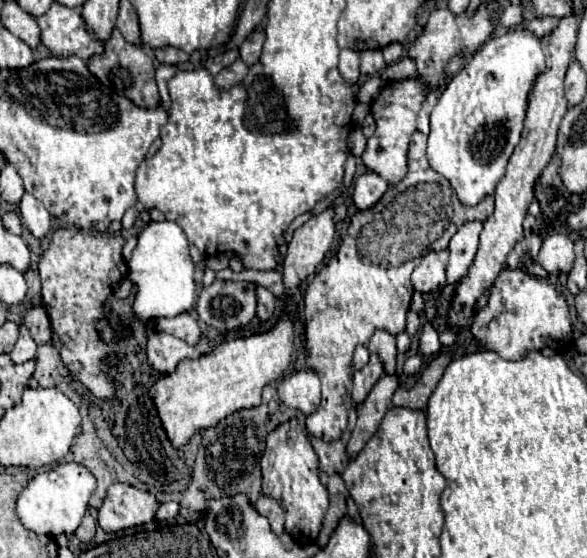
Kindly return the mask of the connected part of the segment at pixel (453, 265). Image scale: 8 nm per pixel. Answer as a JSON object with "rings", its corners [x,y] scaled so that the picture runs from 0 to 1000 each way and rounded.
{"rings":[[[799,398],[785,405],[775,423],[765,434],[765,470],[761,470],[761,505],[758,513],[779,509],[789,495],[796,495],[813,444],[816,444],[816,419],[823,401],[819,398]]]}

